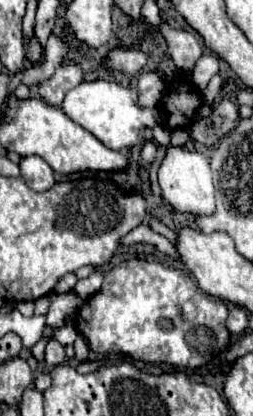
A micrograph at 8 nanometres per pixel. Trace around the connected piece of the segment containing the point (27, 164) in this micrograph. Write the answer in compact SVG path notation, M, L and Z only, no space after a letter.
M37 155L23 157L23 161L19 163L19 169L21 169L21 177L27 183L27 187L37 193L49 191L55 185L53 169Z

